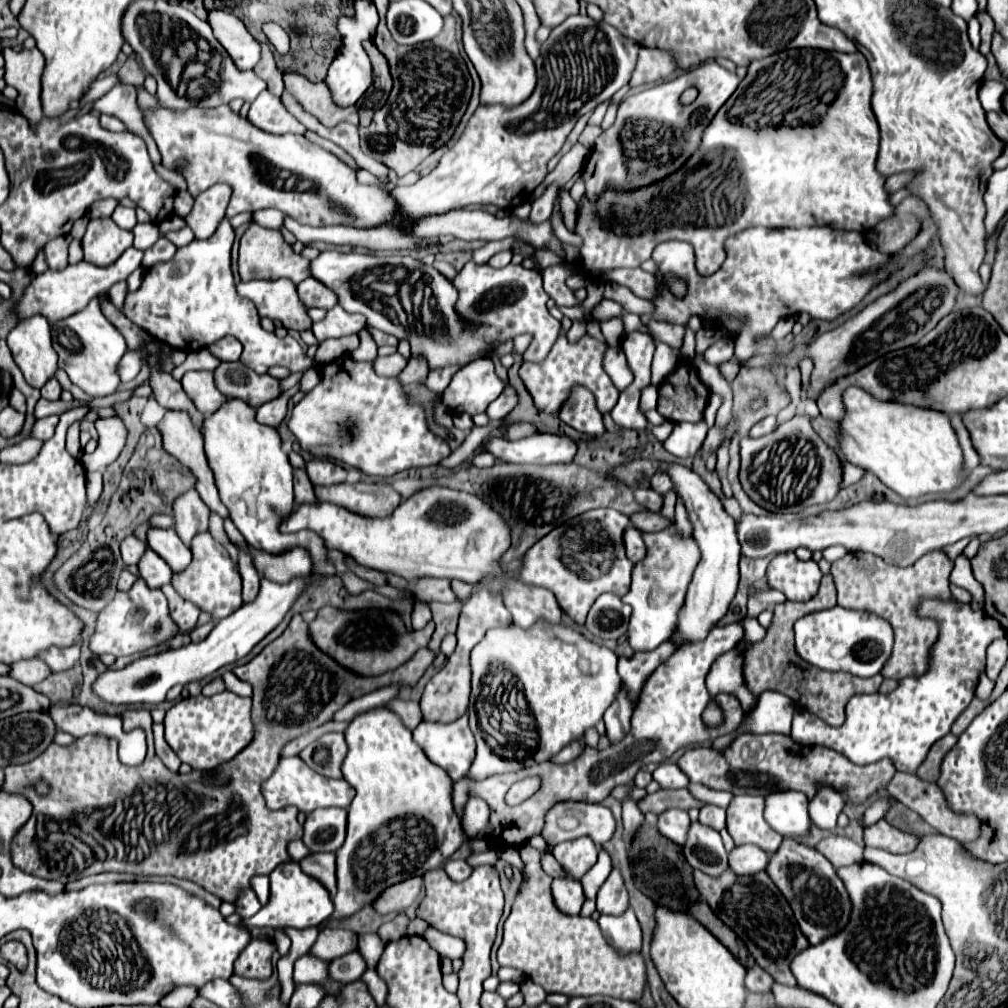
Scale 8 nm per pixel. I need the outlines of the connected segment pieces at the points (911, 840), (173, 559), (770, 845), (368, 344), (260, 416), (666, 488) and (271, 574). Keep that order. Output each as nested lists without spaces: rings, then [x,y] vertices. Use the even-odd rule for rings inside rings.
[[[887,819],[877,821],[871,827],[865,827],[865,845],[883,847],[889,853],[909,853],[917,847],[919,837],[911,831],[903,831]]]
[[[153,527],[147,533],[147,541],[149,541],[149,547],[169,563],[173,573],[183,571],[189,565],[191,551],[189,551],[189,547],[185,547],[181,543],[179,535],[173,529],[157,529],[157,527]]]
[[[737,795],[733,797],[731,805],[727,807],[727,831],[731,833],[735,845],[747,845],[753,843],[773,855],[777,847],[781,847],[783,837],[777,835],[765,823],[763,817],[765,811],[765,799],[755,795]]]
[[[365,329],[359,333],[359,337],[361,337],[361,345],[355,351],[351,351],[351,357],[357,361],[373,361],[377,357],[377,345],[373,337]]]
[[[296,384],[291,389],[283,392],[281,397],[257,407],[257,421],[263,423],[263,425],[269,425],[269,427],[277,427],[287,413],[287,401],[298,391],[299,385]]]
[[[657,473],[657,475],[653,475],[653,479],[651,479],[651,489],[657,491],[657,493],[663,497],[663,495],[667,495],[667,493],[673,489],[673,485],[671,485],[671,479],[669,479],[665,473]]]
[[[299,547],[291,549],[283,555],[267,555],[263,551],[251,549],[251,555],[253,555],[257,571],[277,583],[287,583],[287,581],[291,581],[291,577],[309,575],[313,569],[307,551],[303,551]]]

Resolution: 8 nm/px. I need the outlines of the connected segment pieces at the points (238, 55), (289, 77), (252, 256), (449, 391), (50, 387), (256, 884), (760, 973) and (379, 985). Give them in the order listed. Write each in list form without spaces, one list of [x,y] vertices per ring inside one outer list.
[[[211,11],[209,23],[219,43],[231,55],[233,63],[241,71],[255,69],[255,65],[261,61],[261,43],[247,31],[243,21],[227,11]]]
[[[286,72],[283,76],[285,89],[296,99],[297,103],[311,113],[325,126],[334,127],[341,121],[353,123],[359,127],[359,117],[355,107],[341,109],[330,102],[330,90],[324,81],[312,83],[305,76]]]
[[[249,221],[247,231],[241,237],[241,247],[239,247],[239,275],[241,281],[251,281],[251,279],[281,279],[287,277],[293,283],[299,283],[309,277],[309,261],[297,255],[291,245],[285,243],[279,231],[267,229],[257,225],[255,221]]]
[[[477,359],[453,375],[449,387],[443,391],[443,403],[455,413],[477,415],[477,413],[483,413],[487,409],[487,405],[501,395],[503,387],[505,387],[503,381],[495,375],[493,361],[491,359]]]
[[[51,377],[51,379],[41,387],[41,397],[55,401],[55,399],[59,399],[59,395],[61,395],[61,385],[59,385],[59,381],[57,381],[55,377]]]
[[[257,875],[251,879],[251,889],[257,893],[259,901],[265,905],[269,899],[269,877],[267,875]]]
[[[755,965],[753,969],[747,969],[745,987],[749,993],[771,993],[773,983],[775,983],[773,977],[769,973],[765,973],[759,965]]]
[[[365,969],[365,975],[361,975],[361,979],[367,987],[369,987],[369,993],[371,997],[375,999],[377,1007],[383,1007],[385,1005],[385,995],[387,995],[387,987],[383,983],[383,979],[377,975],[375,969]]]

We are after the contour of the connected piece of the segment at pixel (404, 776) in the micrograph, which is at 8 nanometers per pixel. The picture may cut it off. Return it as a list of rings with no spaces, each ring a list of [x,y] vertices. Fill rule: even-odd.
[[[375,707],[355,715],[345,729],[345,741],[349,751],[341,771],[357,795],[349,805],[347,839],[337,851],[335,913],[327,921],[347,919],[365,905],[373,905],[387,887],[437,869],[463,843],[461,819],[451,803],[453,781],[427,759],[397,713],[387,707]],[[367,787],[389,789],[367,795]],[[451,833],[451,851],[443,855],[441,845],[451,839]]]

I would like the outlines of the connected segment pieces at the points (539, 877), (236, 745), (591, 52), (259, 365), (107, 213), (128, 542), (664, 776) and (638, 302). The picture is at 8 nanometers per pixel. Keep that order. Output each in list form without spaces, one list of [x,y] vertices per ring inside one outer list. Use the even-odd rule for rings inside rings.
[[[523,845],[519,849],[521,859],[525,863],[527,871],[527,881],[521,885],[521,891],[513,903],[511,915],[505,921],[505,933],[503,933],[503,943],[497,951],[497,961],[499,965],[515,967],[523,971],[533,983],[541,985],[547,993],[563,993],[569,997],[589,997],[589,995],[609,995],[609,997],[619,997],[619,999],[629,999],[629,1001],[639,1001],[643,997],[645,985],[647,985],[647,967],[645,959],[641,953],[621,953],[613,945],[607,943],[607,939],[601,935],[601,929],[597,921],[591,917],[581,917],[581,915],[567,915],[559,911],[559,907],[553,901],[551,895],[551,877],[541,871],[541,853],[529,845]]]
[[[223,691],[213,697],[187,697],[167,711],[163,725],[169,747],[183,763],[189,763],[193,769],[211,771],[233,759],[251,741],[251,697],[241,697],[231,691]]]
[[[573,15],[553,29],[549,39],[541,47],[541,57],[535,59],[537,65],[537,87],[535,93],[519,107],[505,109],[503,105],[479,105],[471,117],[463,137],[455,143],[451,151],[443,155],[439,167],[429,175],[421,177],[411,187],[393,189],[393,199],[401,211],[405,211],[405,221],[417,223],[425,215],[443,215],[445,211],[463,209],[467,205],[497,205],[499,209],[511,209],[517,203],[529,199],[535,187],[547,175],[547,161],[557,155],[575,127],[577,119],[593,111],[601,101],[613,97],[623,85],[629,83],[631,73],[637,63],[637,43],[621,35],[615,27],[607,23],[597,23],[587,15]]]
[[[225,217],[209,239],[195,239],[177,249],[171,261],[147,269],[139,291],[127,295],[123,313],[161,343],[169,343],[173,349],[185,353],[189,353],[189,349],[205,349],[221,337],[233,335],[243,345],[241,363],[259,375],[275,365],[285,367],[291,373],[307,373],[315,365],[315,357],[311,359],[293,337],[287,335],[281,339],[275,333],[267,333],[259,323],[255,305],[237,295],[231,271],[231,247],[233,227]]]
[[[113,199],[97,201],[89,209],[89,217],[111,217],[111,213],[115,211],[115,207],[117,207],[117,201],[113,201]]]
[[[135,535],[125,537],[121,543],[121,555],[123,555],[125,565],[137,565],[141,555],[145,553],[145,549],[147,549],[147,545],[143,541],[139,541]]]
[[[661,763],[653,771],[653,779],[663,787],[663,789],[679,789],[687,787],[691,781],[689,777],[677,767],[677,763]]]
[[[607,283],[605,285],[605,297],[621,303],[625,311],[635,313],[635,315],[651,315],[655,311],[655,305],[651,301],[635,297],[627,287],[617,285],[617,283]]]

